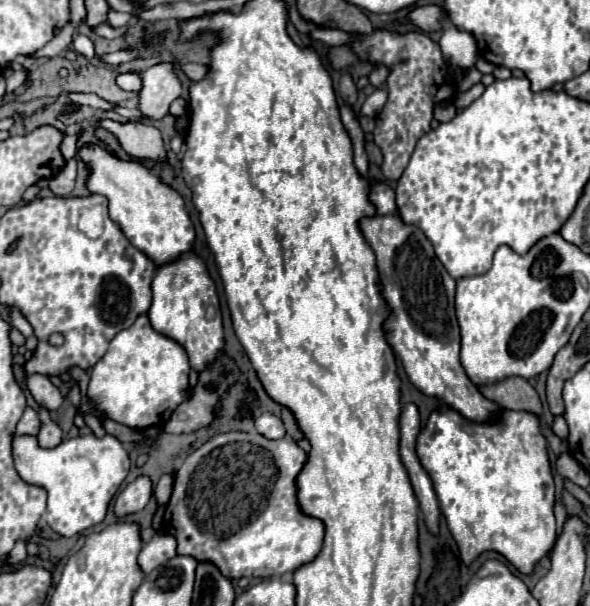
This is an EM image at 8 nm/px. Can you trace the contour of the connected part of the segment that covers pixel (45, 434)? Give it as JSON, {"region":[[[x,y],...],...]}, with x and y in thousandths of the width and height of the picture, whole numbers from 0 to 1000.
{"region":[[[68,672],[64,682],[66,688],[71,688],[71,708],[64,715],[64,731],[75,741],[88,741],[88,738],[95,738],[105,728],[105,711],[102,711],[102,705],[92,695],[85,695],[81,675]]]}

